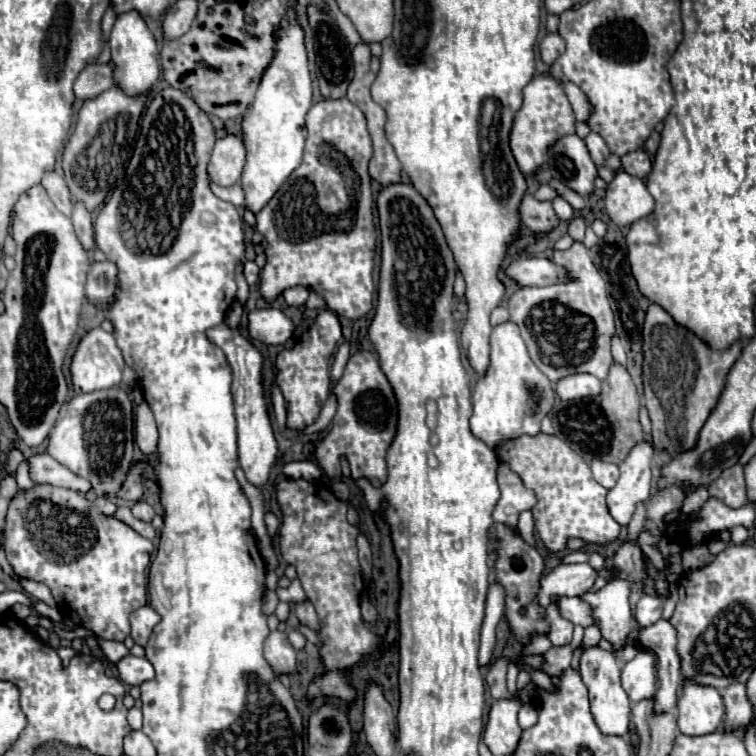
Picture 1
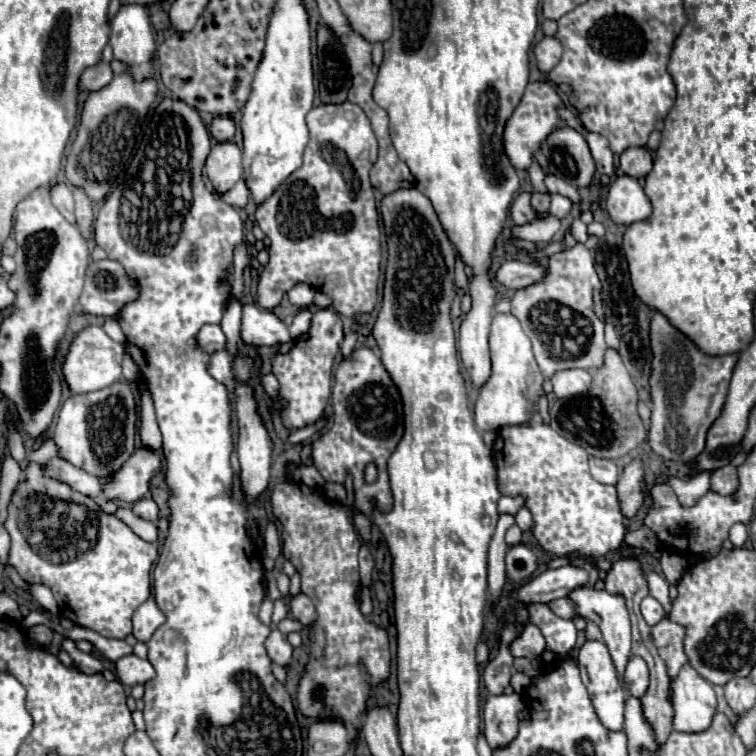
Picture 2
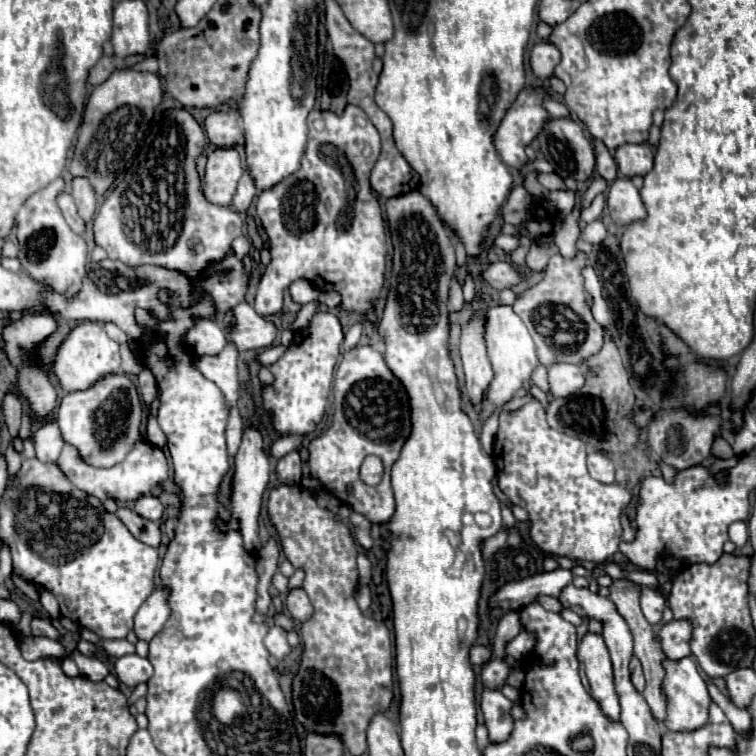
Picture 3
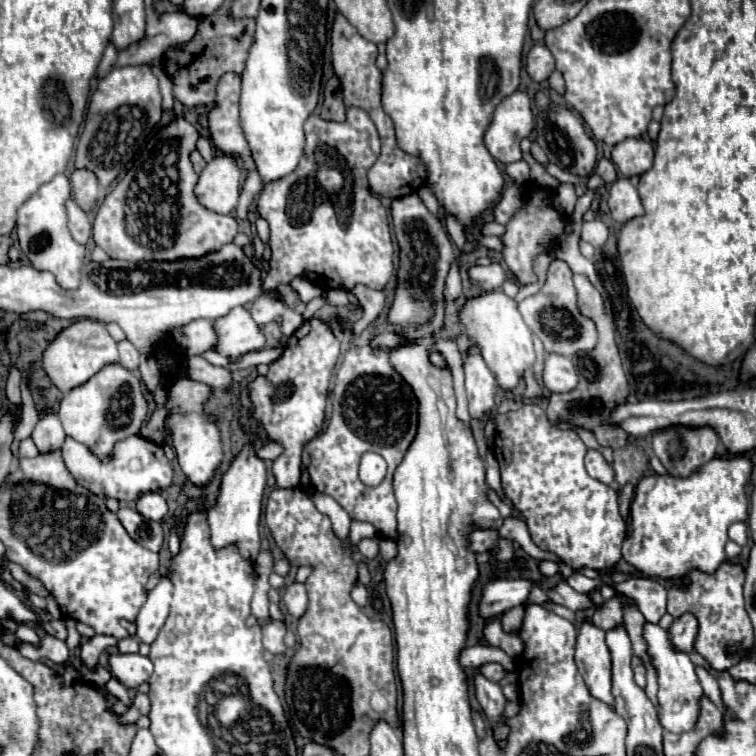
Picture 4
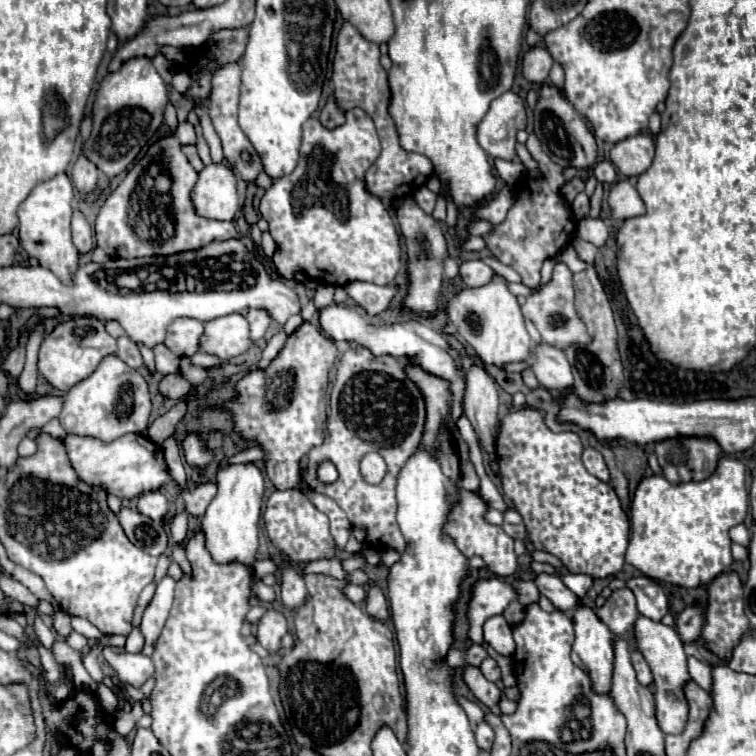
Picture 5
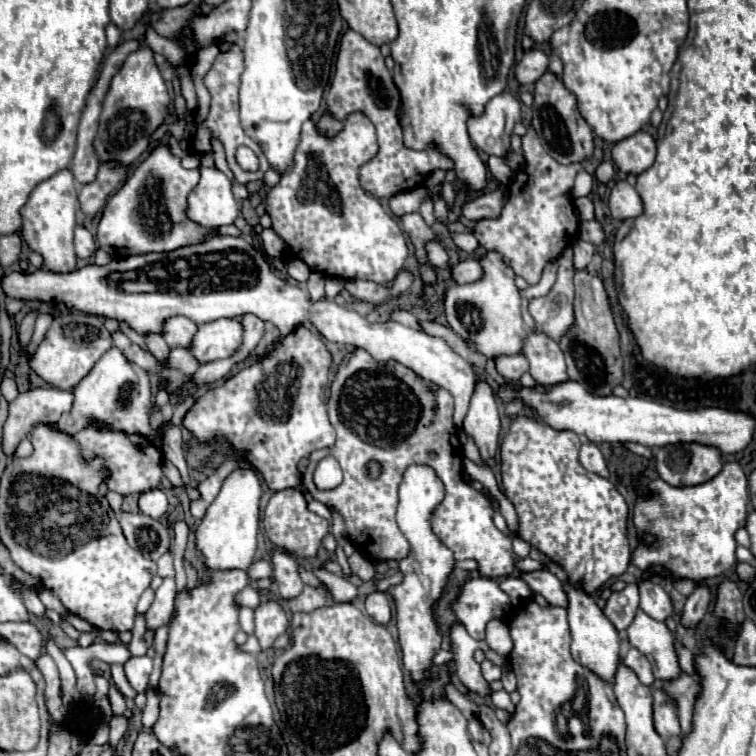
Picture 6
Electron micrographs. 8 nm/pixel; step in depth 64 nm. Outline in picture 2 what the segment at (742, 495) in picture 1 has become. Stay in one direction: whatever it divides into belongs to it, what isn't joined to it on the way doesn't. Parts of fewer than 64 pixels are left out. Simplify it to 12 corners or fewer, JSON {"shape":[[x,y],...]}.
{"shape":[[724,466],[710,478],[710,490],[732,496],[738,490],[736,466]]}

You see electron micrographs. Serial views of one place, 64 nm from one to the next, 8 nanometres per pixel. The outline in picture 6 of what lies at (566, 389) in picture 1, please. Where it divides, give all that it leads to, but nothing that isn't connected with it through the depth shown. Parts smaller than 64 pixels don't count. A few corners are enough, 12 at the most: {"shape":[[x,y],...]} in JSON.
{"shape":[[542,332],[528,336],[524,356],[538,384],[568,380],[560,346]]}

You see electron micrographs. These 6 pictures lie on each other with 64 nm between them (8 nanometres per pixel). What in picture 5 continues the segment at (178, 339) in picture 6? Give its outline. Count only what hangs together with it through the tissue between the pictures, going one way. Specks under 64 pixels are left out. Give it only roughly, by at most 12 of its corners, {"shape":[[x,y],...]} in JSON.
{"shape":[[174,320],[166,348],[192,356],[200,348],[204,322]]}

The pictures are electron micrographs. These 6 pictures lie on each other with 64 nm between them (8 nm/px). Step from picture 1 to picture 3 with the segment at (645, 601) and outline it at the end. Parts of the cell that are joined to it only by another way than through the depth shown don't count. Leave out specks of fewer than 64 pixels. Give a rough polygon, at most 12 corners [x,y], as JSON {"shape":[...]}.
{"shape":[[642,588],[640,600],[646,620],[656,626],[662,620],[662,590]]}

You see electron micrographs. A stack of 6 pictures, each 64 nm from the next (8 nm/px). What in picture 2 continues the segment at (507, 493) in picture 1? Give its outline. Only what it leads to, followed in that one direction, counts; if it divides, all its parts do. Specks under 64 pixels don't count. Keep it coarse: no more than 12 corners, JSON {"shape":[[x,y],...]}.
{"shape":[[524,496],[498,500],[498,514],[516,514],[526,504]]}

